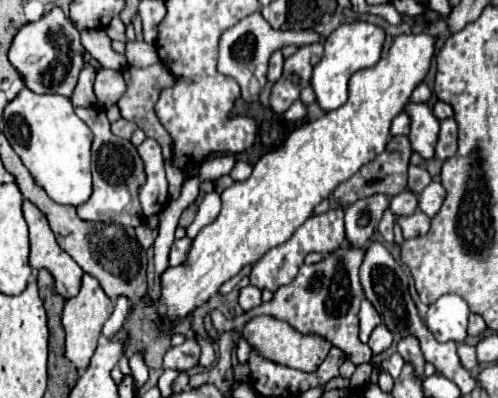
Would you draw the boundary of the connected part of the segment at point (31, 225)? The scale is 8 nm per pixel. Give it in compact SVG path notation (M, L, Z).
M24 201L22 209L24 209L28 229L30 229L30 265L32 265L32 269L36 269L36 271L48 269L56 281L56 293L60 293L64 299L76 297L78 289L82 285L84 271L66 251L60 249L44 213L30 201Z

